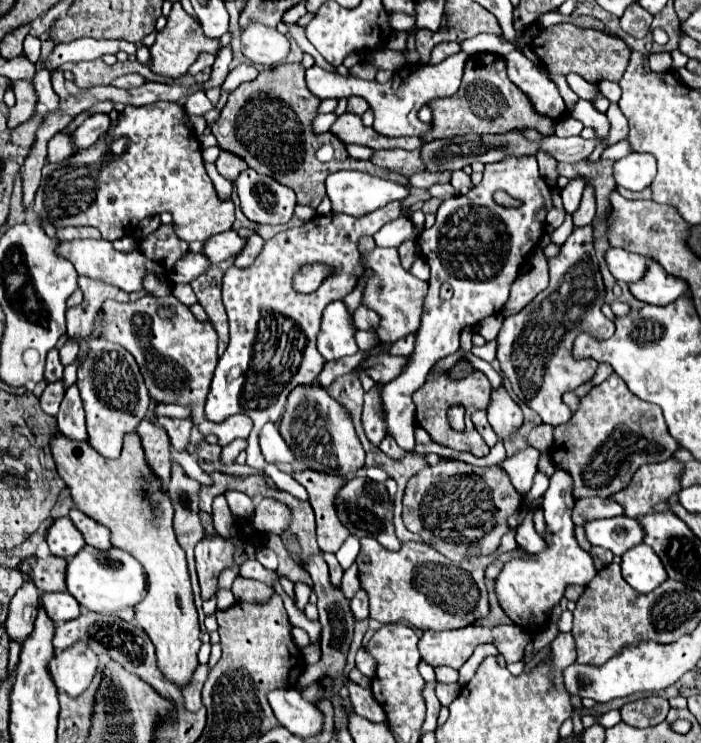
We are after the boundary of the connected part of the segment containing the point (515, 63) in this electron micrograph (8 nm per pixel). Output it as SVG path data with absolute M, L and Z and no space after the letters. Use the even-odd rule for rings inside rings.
M512 51L504 59L506 59L506 67L508 67L508 77L522 91L528 93L536 111L540 111L542 115L560 119L566 111L566 105L558 93L556 83L534 61L530 61L522 51Z

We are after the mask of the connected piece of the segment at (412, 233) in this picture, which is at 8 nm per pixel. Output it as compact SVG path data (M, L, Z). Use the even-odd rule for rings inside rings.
M406 217L394 219L392 223L384 225L374 235L374 241L378 247L400 247L408 239L416 239L416 229L414 229L412 221Z

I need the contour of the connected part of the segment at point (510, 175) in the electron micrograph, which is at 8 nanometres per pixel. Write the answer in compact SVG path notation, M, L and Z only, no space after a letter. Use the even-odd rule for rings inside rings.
M524 155L524 157L504 157L502 161L496 163L486 163L484 165L484 179L480 181L480 185L476 185L474 189L470 189L466 195L456 195L452 199L442 201L438 213L436 213L436 223L430 229L424 229L418 237L418 247L420 247L420 255L422 259L428 261L430 265L430 291L424 303L424 315L422 315L422 325L416 331L416 349L410 355L410 363L408 367L390 383L384 385L382 389L382 403L384 403L384 413L386 413L386 431L396 439L396 443L410 451L414 449L416 441L414 441L414 403L412 403L412 391L416 391L418 387L422 387L426 375L430 373L432 365L450 355L456 353L460 349L460 333L464 327L474 327L478 325L484 317L490 317L494 313L498 313L504 303L510 297L510 287L518 277L518 269L520 265L528 259L530 251L538 245L540 237L544 235L544 221L546 221L546 213L552 207L552 199L550 199L550 187L546 185L546 181L540 177L538 173L538 163L532 155ZM496 191L506 191L510 197L520 201L520 207L502 207L494 201L494 193ZM442 283L450 283L454 297L450 301L442 301L438 297L438 289Z

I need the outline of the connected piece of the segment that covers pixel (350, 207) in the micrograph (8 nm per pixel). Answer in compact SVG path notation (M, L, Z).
M336 171L336 173L328 175L326 191L328 191L328 197L332 201L334 213L346 213L346 215L352 215L358 219L374 213L376 209L382 209L390 201L396 201L396 199L402 201L408 195L408 189L404 185L398 185L394 181L388 181L388 179L374 177L368 173L360 173L360 171Z

